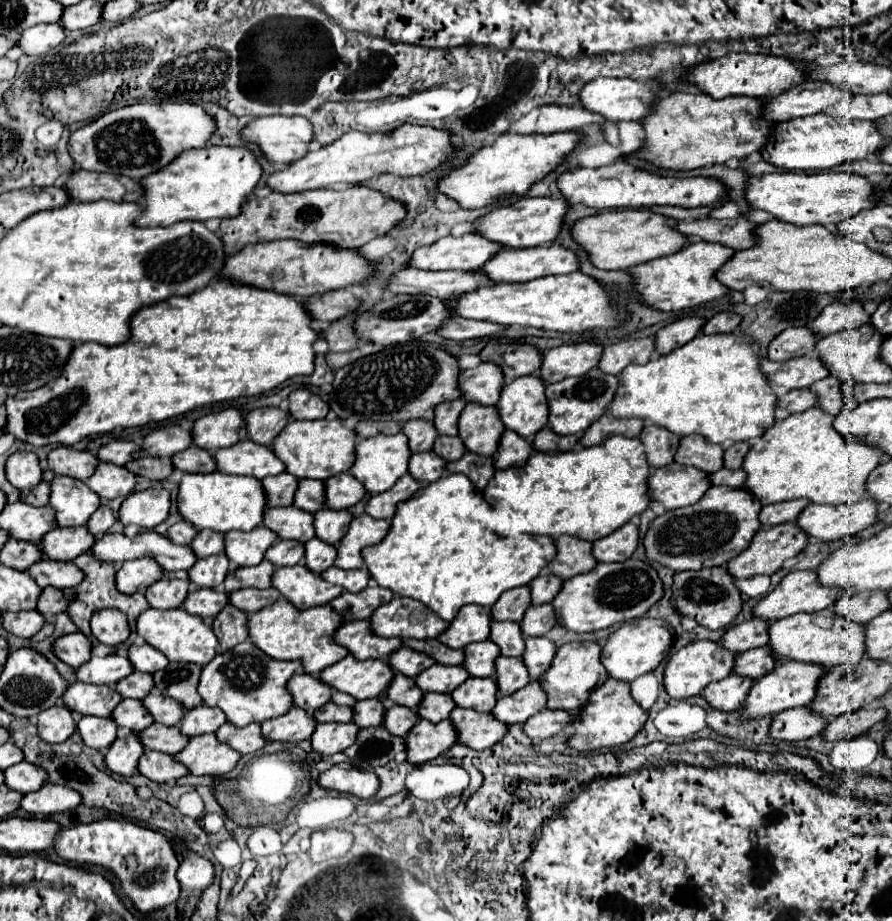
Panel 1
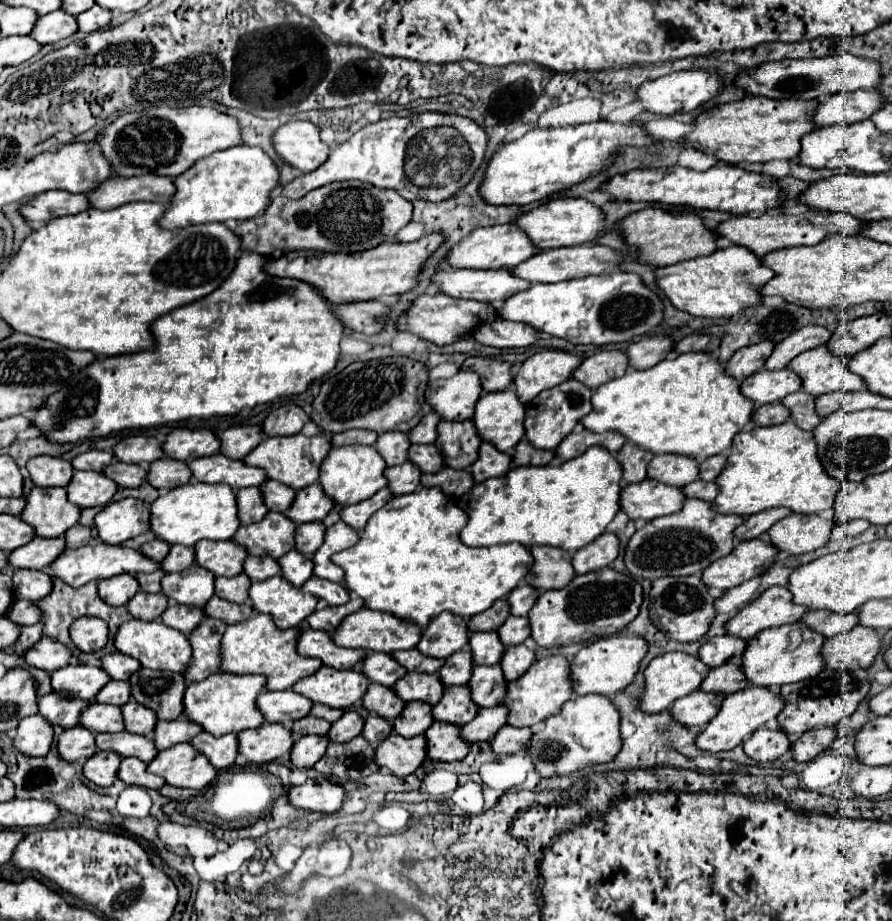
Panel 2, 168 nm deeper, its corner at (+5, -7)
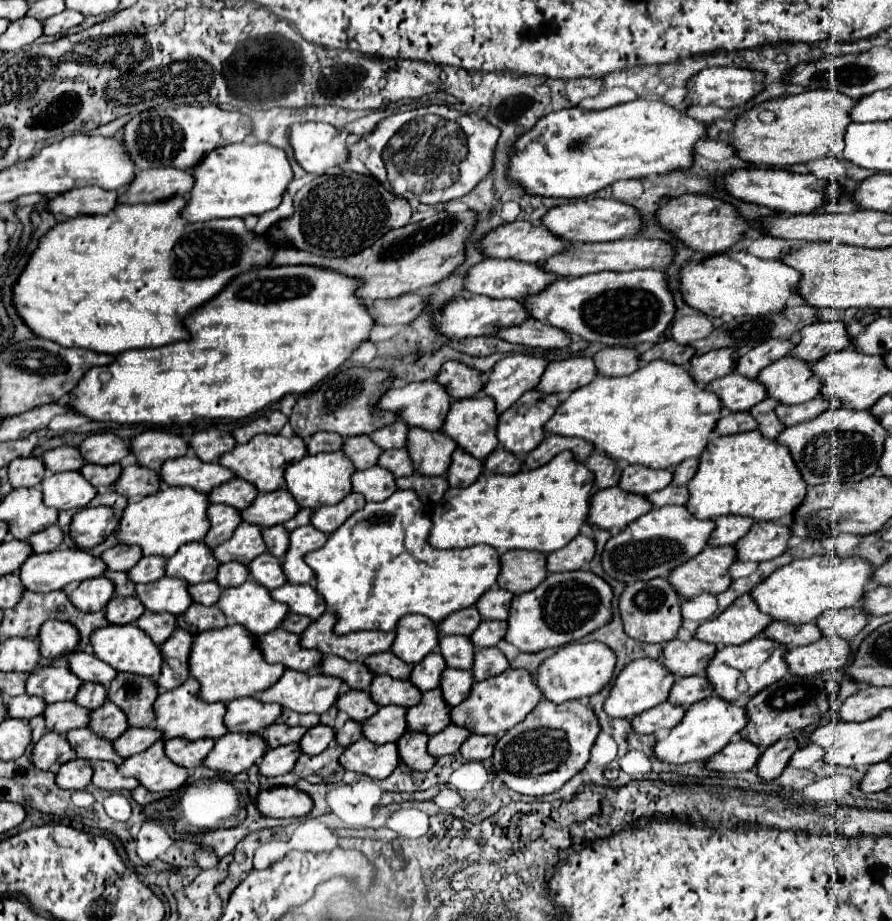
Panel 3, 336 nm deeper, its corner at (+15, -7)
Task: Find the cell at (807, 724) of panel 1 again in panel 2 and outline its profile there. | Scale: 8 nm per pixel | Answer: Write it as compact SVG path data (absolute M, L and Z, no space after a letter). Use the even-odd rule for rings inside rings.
M758 728L758 732L754 732L754 736L750 736L750 740L744 742L746 756L750 756L756 762L776 760L788 750L790 750L790 738L778 732L778 728L774 730Z

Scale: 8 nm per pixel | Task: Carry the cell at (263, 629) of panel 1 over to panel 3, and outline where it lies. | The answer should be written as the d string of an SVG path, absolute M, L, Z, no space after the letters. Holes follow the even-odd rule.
M240 624L200 632L194 638L190 652L190 674L200 682L200 698L206 702L230 702L242 696L258 696L260 692L276 684L282 678L284 670L284 664L270 664L264 660L256 636L252 636Z

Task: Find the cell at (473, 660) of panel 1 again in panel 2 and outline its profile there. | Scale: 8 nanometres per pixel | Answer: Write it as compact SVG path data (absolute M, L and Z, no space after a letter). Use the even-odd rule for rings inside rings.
M464 648L446 658L444 666L438 670L438 676L444 686L464 686L472 676L472 658L470 650Z

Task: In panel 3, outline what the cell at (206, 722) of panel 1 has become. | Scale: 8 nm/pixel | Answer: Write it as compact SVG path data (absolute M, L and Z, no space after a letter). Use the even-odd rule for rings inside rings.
M128 728L124 736L120 736L120 740L114 740L112 744L122 758L128 758L128 756L144 752L148 746L162 740L160 734L162 732L156 728Z

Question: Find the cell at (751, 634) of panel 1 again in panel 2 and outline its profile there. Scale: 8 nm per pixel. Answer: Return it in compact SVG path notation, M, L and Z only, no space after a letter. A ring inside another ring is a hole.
M714 636L710 640L706 640L700 650L698 650L698 658L708 664L710 668L716 668L716 666L722 666L724 662L728 660L738 660L742 656L746 648L746 642L740 640L740 638L734 638L734 636Z

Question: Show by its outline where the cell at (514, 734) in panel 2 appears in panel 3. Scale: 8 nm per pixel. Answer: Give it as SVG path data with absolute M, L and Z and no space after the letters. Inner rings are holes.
M470 736L460 746L460 752L466 760L490 760L496 740L498 736Z

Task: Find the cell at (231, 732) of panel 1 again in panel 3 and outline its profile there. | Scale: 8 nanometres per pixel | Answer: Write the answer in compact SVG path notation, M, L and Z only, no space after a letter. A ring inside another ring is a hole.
M170 738L164 742L164 746L166 746L166 754L172 762L186 766L186 768L196 768L196 766L202 766L204 758L214 748L214 740L212 738L204 738L204 740Z

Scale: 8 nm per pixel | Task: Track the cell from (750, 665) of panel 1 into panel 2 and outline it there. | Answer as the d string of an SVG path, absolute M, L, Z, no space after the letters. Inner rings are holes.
M722 664L718 668L712 668L706 676L706 680L702 680L702 690L704 692L716 692L716 694L734 694L742 688L746 688L746 678L742 676L742 672L738 670L740 666L736 664Z

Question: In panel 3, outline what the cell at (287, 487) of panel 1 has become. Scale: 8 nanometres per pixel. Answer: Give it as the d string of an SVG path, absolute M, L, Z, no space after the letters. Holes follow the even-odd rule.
M210 504L208 518L212 518L212 528L210 528L208 536L204 538L204 542L210 548L214 548L216 544L222 544L224 540L232 538L234 530L242 522L240 510L236 510L234 506L228 506L228 504Z

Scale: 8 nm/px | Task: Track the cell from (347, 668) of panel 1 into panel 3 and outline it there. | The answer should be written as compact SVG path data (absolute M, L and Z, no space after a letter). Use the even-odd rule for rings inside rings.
M286 670L284 676L262 692L262 702L276 702L294 712L324 714L340 696L344 680L328 674L308 674Z

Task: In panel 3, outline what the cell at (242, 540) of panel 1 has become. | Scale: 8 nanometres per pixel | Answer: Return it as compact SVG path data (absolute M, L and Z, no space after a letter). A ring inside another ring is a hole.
M200 542L200 544L184 544L176 556L168 558L166 564L166 576L182 578L188 584L198 582L210 582L216 580L220 562L212 556L212 550Z

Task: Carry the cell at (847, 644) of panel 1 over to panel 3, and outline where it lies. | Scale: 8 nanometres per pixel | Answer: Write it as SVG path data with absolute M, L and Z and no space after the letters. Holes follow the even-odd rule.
M764 634L756 636L754 640L740 644L740 646L722 646L718 648L716 656L706 668L706 678L714 686L714 692L722 696L724 700L736 702L740 696L754 696L756 692L764 690L770 684L780 682L784 676L790 674L788 662L786 662L788 646L780 644L776 640L766 638Z

